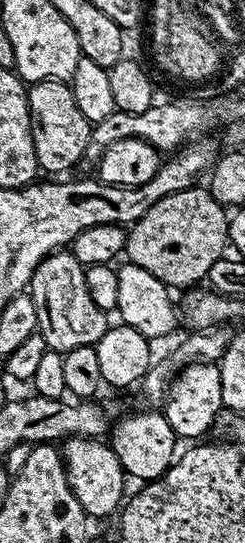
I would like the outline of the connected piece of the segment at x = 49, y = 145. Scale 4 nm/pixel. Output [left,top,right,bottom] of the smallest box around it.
[26,78,91,176]

